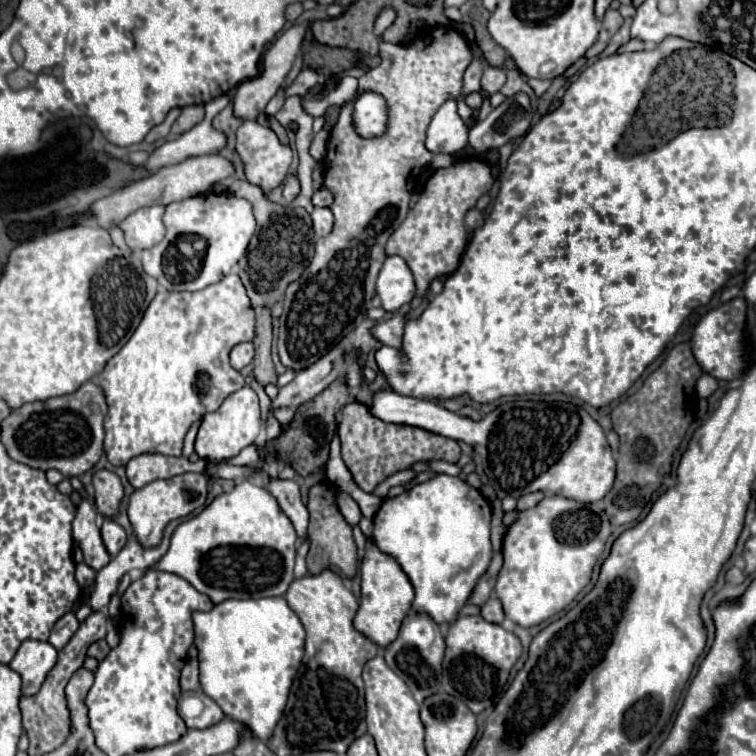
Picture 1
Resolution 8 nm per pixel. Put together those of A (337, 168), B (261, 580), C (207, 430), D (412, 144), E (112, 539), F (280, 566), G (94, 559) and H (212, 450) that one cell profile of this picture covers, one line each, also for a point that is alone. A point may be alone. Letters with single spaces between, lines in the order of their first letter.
A D
B F
C H
E
G

